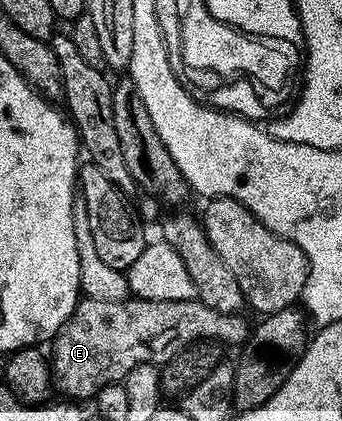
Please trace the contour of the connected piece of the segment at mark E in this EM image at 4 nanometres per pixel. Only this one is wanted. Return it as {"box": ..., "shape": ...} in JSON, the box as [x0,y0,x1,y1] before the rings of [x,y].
{"box":[49,297,249,398],"shape":[[[83,297],[69,319],[59,328],[50,342],[49,360],[51,375],[56,390],[64,393],[64,398],[94,398],[97,391],[106,385],[122,382],[138,365],[158,365],[162,367],[167,361],[178,355],[182,349],[188,349],[199,341],[215,341],[224,347],[242,346],[249,336],[249,324],[239,313],[222,313],[205,307],[197,299],[194,301],[102,301],[92,297]]]}

